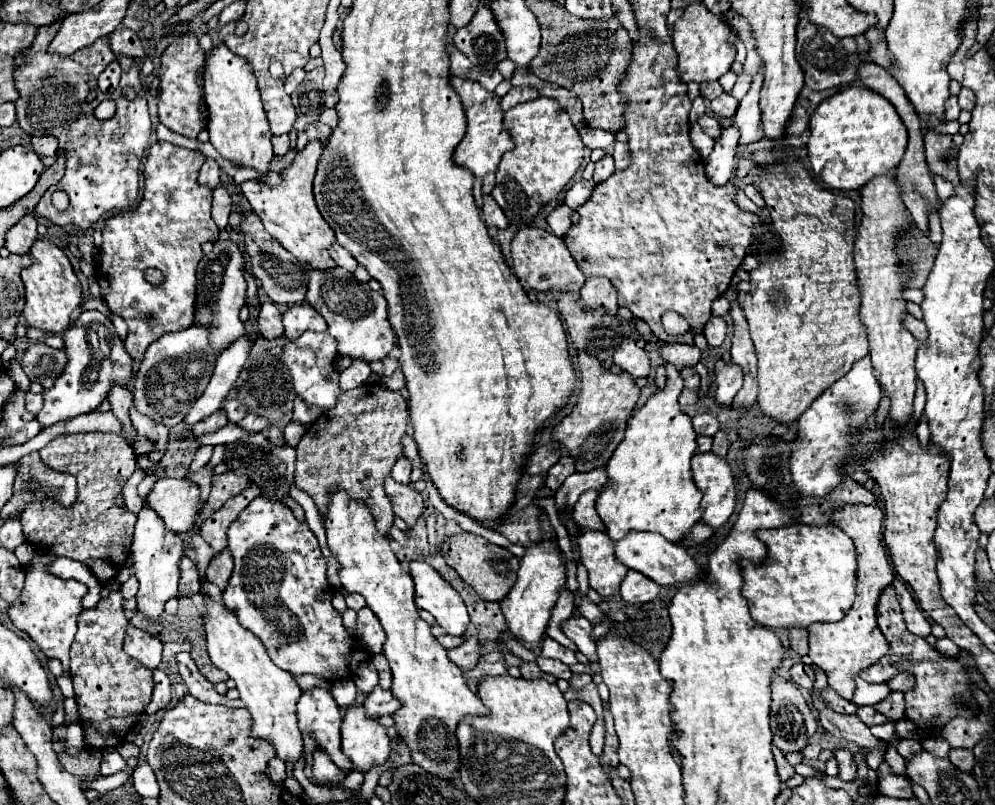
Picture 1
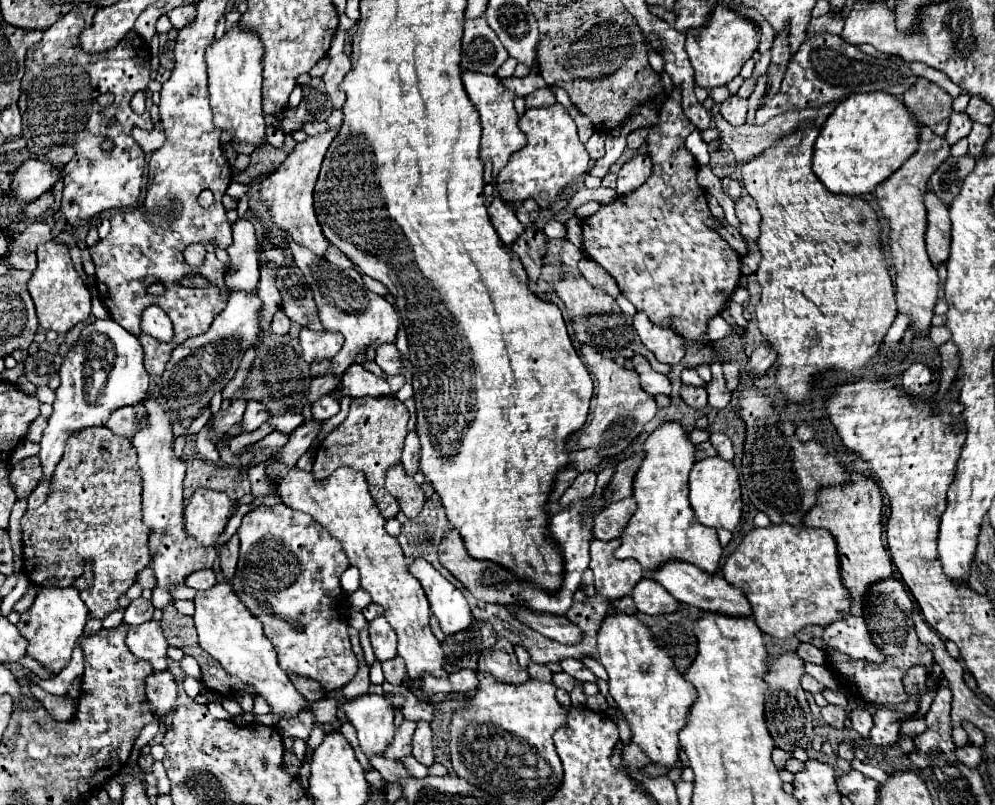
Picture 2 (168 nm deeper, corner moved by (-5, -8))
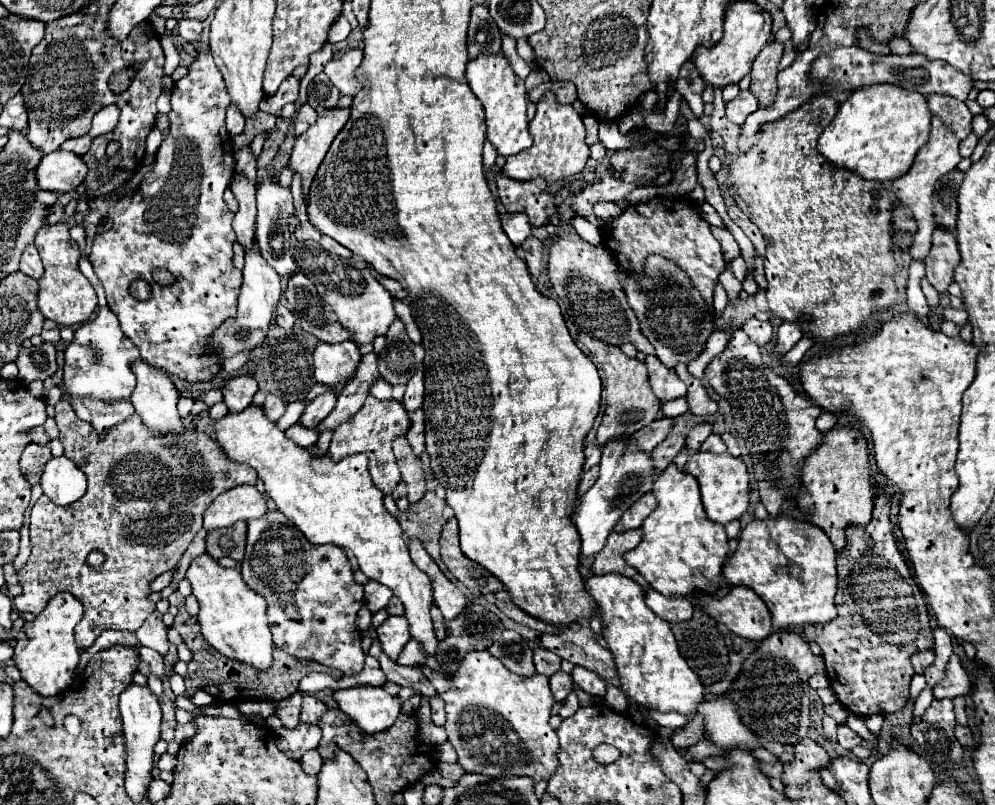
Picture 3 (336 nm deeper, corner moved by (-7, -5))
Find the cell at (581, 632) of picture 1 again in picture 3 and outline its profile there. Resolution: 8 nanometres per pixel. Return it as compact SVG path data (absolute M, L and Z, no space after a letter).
M505 589L495 593L495 605L497 605L509 619L513 619L513 621L517 621L517 623L521 623L521 625L525 625L525 627L537 629L537 631L541 631L541 633L559 633L559 627L549 625L547 621L541 621L541 619L537 619L537 617L531 617L529 613L525 613L523 609L519 609L519 607L513 603L509 591L505 591Z

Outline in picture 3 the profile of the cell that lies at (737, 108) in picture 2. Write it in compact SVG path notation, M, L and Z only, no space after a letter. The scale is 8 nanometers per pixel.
M741 91L733 101L727 103L727 119L731 123L743 125L747 115L753 113L757 107L759 107L759 103L757 103L755 95L751 91Z

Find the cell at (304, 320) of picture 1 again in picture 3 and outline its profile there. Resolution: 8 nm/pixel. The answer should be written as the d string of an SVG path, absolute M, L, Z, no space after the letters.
M319 341L313 351L315 379L327 385L341 385L349 379L361 361L359 347L353 341L323 343Z

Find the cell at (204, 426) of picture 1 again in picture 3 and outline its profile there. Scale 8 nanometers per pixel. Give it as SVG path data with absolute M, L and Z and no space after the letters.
M253 377L229 379L227 385L223 387L223 397L225 397L225 405L229 407L229 413L241 413L243 409L247 409L257 389L259 387L255 385Z

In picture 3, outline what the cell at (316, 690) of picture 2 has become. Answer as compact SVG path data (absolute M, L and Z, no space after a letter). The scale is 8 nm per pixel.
M175 591L169 597L169 603L179 609L177 615L175 615L173 629L179 631L179 635L183 637L183 643L193 653L193 661L189 663L189 673L187 673L187 679L185 679L189 695L193 695L197 689L203 689L203 691L211 693L213 697L217 697L221 701L247 701L247 699L269 699L269 701L273 701L273 699L283 699L283 697L295 693L299 681L311 671L328 673L336 679L343 677L338 669L315 665L313 661L299 661L299 659L283 653L281 649L273 651L273 667L271 669L267 669L265 673L255 673L255 669L247 669L245 665L239 665L237 661L227 661L227 657L223 657L221 653L215 653L215 649L211 649L207 645L207 641L203 641L203 635L199 631L199 621L197 621L197 617L191 617L185 611L185 597L179 591Z

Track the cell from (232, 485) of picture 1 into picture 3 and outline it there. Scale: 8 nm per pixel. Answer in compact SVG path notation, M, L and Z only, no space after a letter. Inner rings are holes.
M59 401L55 405L55 411L59 441L65 447L65 455L85 473L87 491L79 501L65 507L55 505L45 495L37 499L29 519L31 555L25 567L19 571L19 585L23 593L13 597L11 601L17 611L31 611L37 615L39 611L43 611L45 601L53 595L61 591L73 593L85 607L83 621L75 627L75 641L79 649L87 649L103 629L139 629L145 617L155 611L155 603L147 599L147 595L151 593L149 583L157 575L177 565L193 537L201 531L201 517L207 505L211 505L215 497L231 487L255 485L257 473L249 465L231 461L207 433L199 433L191 427L185 427L183 441L179 441L181 449L177 451L177 445L167 445L163 437L147 433L147 429L143 429L143 423L135 415L111 427L107 435L99 439L93 425L81 421L67 401ZM93 549L105 553L105 563L99 569L93 569L85 563L87 553Z

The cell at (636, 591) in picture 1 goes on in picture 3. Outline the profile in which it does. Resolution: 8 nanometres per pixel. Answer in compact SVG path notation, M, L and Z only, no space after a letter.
M649 589L645 593L645 603L647 603L647 607L653 609L655 615L659 615L661 619L665 619L669 623L689 621L691 615L693 615L693 603L689 599L683 599L683 597L677 597L677 595L663 597L655 589Z

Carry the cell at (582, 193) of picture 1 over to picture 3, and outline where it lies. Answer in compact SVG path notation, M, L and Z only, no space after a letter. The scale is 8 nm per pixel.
M595 203L593 205L593 213L597 217L601 217L601 219L611 219L611 217L621 213L621 207L615 205L615 203Z

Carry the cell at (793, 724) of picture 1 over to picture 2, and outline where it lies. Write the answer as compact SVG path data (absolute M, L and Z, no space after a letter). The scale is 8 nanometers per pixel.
M783 654L767 664L767 692L765 692L765 722L767 730L771 732L775 746L781 750L797 750L807 748L813 740L813 716L805 698L805 692L801 688L801 676L805 674L805 660L797 654Z

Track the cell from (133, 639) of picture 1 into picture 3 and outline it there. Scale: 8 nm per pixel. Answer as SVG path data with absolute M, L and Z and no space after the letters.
M153 611L143 625L135 631L135 637L139 641L139 645L155 649L159 655L167 655L169 649L169 641L167 641L167 627L161 619L159 611Z

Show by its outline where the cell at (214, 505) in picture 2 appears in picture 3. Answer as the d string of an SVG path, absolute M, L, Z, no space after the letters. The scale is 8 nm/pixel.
M239 485L221 493L203 513L203 529L207 533L231 527L235 521L249 521L267 511L263 495L251 485Z

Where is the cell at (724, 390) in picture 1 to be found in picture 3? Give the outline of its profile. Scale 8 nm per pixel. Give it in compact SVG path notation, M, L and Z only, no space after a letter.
M783 323L783 325L777 329L777 341L775 341L775 347L773 347L771 355L777 357L777 355L787 353L801 337L803 337L803 333L799 333L799 325Z

